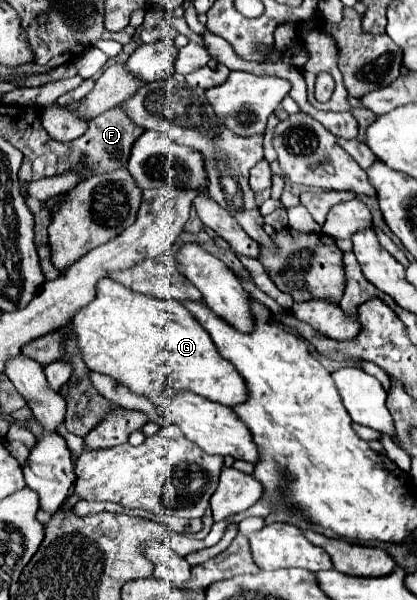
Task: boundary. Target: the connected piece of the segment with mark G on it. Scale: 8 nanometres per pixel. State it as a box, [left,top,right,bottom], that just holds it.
[73,279,249,407]

